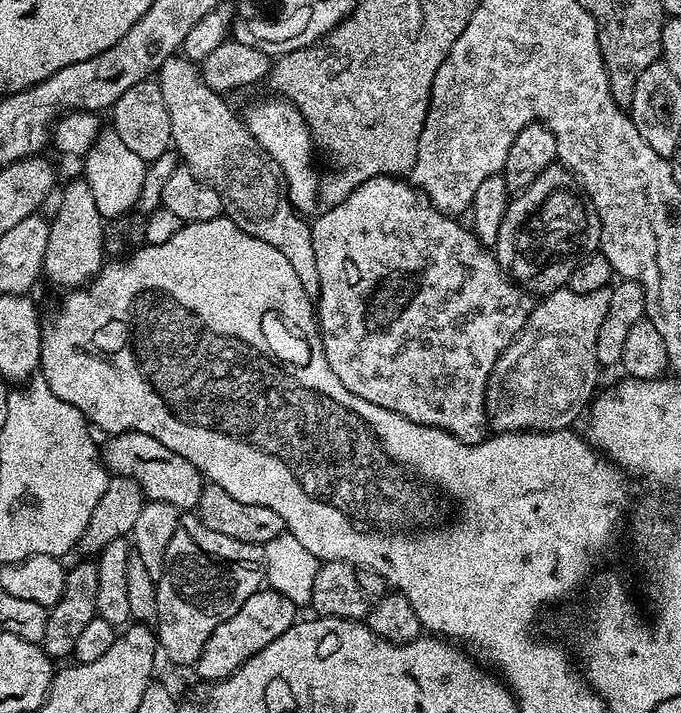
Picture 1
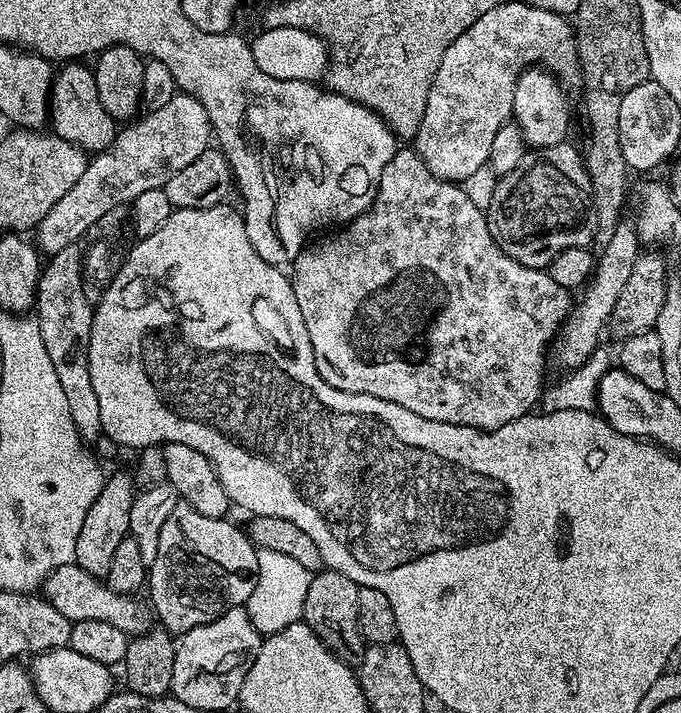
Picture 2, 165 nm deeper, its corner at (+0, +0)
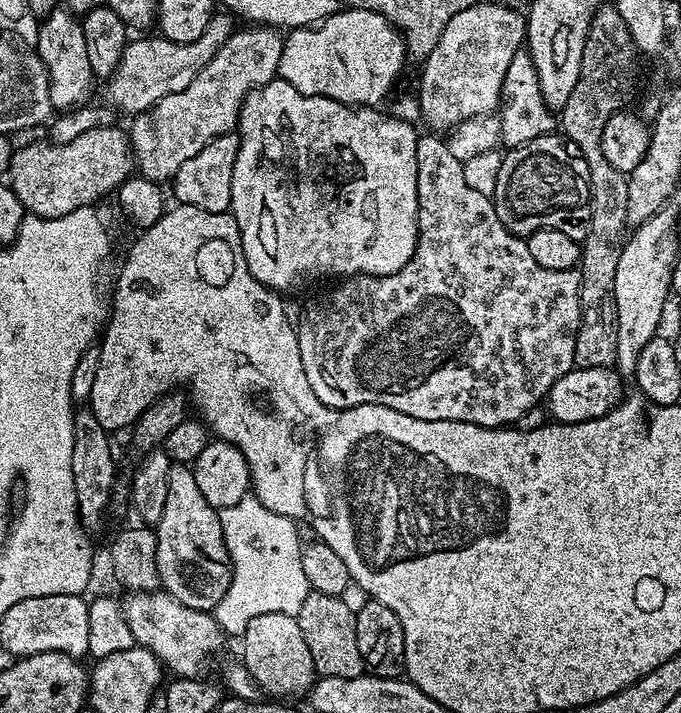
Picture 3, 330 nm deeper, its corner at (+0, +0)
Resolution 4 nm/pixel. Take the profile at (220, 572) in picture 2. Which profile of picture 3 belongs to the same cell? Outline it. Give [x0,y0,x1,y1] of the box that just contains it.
[154,463,232,612]

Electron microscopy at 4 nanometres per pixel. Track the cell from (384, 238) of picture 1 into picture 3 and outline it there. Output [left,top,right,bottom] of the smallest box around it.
[296,134,580,428]

